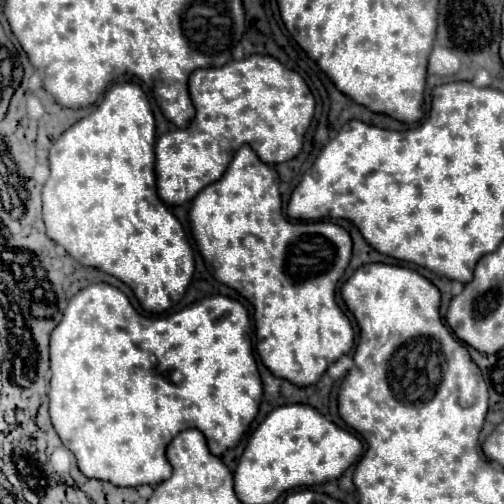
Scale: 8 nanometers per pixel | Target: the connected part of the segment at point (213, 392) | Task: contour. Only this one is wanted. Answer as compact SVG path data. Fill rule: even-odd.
M104 282L92 284L84 290L80 290L66 306L62 322L54 328L52 336L50 336L50 368L52 368L52 380L50 380L50 416L52 416L52 424L58 432L58 436L62 438L64 446L70 448L78 460L78 468L82 474L86 474L88 478L98 478L104 482L112 482L116 486L140 486L140 484L160 484L164 480L168 480L172 466L166 460L166 446L170 444L170 440L186 430L186 428L198 428L206 440L208 440L208 448L212 454L222 456L226 450L234 448L240 438L244 436L244 432L248 430L248 426L252 424L252 420L258 414L258 406L262 400L262 380L258 374L258 366L252 354L252 342L248 336L250 330L250 316L248 310L244 308L242 302L232 300L228 296L208 296L204 300L200 300L198 304L192 304L176 314L170 316L142 316L134 310L134 306L130 304L128 296Z

